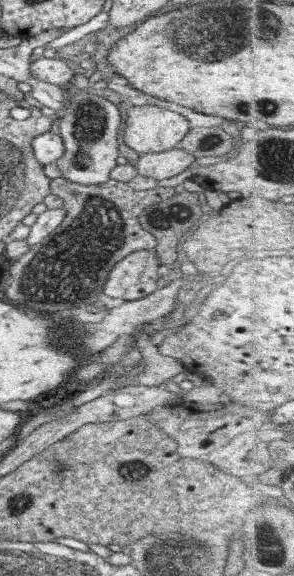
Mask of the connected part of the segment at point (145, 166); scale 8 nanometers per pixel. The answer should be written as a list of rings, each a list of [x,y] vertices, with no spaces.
[[[173,148],[155,153],[142,153],[136,162],[136,174],[153,180],[171,178],[187,170],[195,159],[184,150]]]

